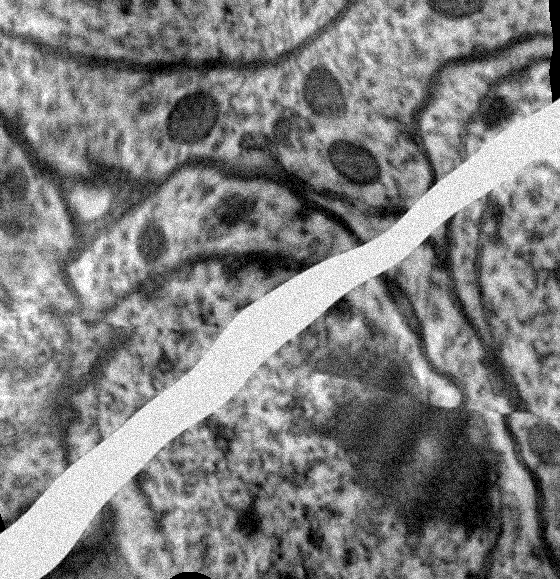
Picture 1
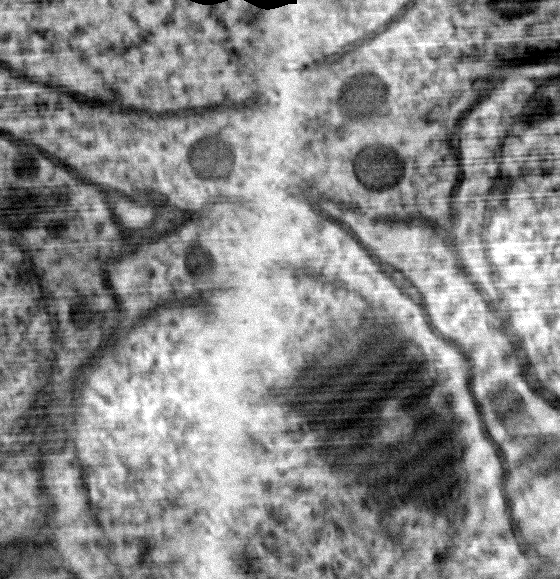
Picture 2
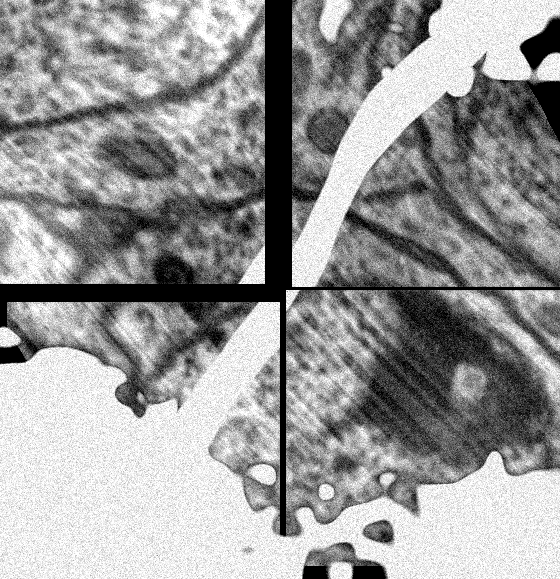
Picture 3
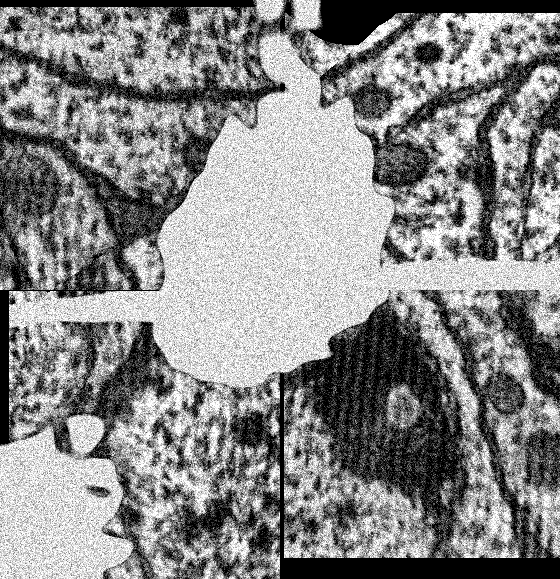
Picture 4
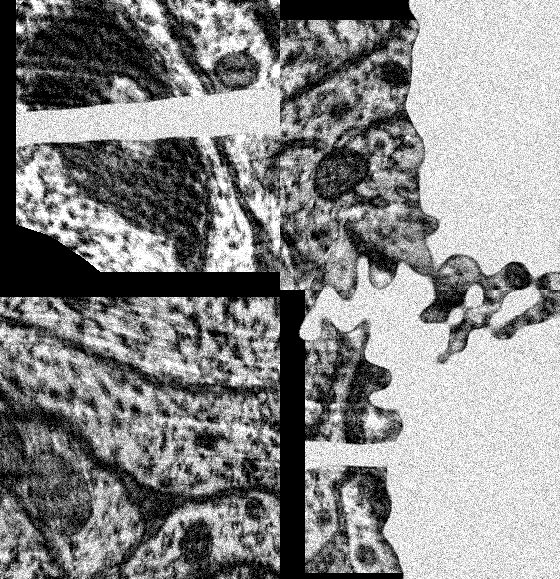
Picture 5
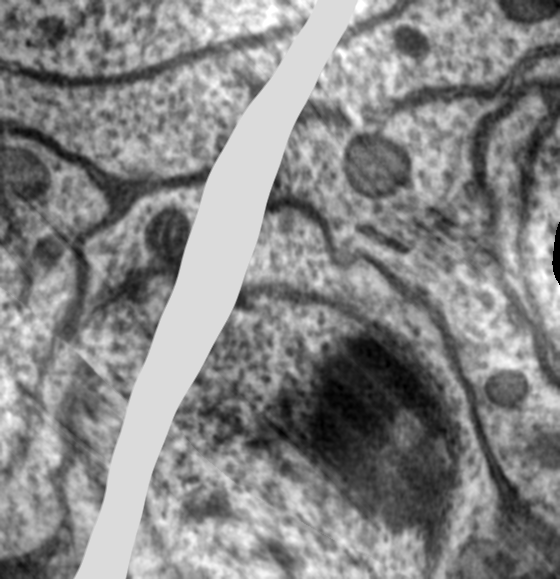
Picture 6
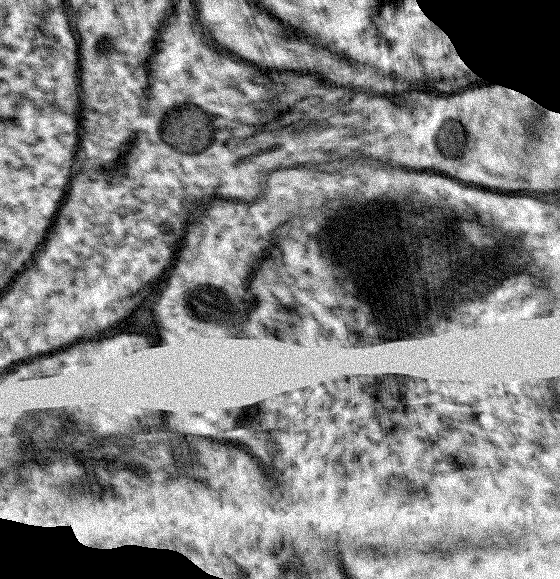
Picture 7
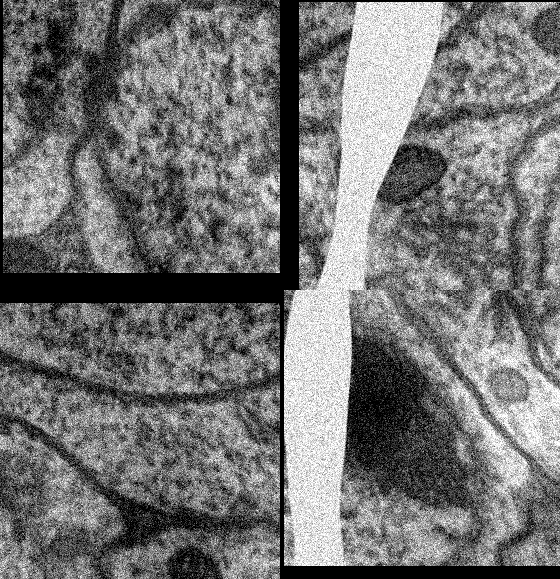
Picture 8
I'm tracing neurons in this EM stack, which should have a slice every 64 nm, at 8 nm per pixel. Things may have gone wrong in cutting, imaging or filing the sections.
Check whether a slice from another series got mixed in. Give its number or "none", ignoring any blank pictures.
none

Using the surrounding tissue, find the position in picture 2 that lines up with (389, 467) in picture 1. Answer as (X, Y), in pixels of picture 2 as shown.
(357, 441)

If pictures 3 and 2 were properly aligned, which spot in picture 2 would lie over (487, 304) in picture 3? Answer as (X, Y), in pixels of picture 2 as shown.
(445, 358)

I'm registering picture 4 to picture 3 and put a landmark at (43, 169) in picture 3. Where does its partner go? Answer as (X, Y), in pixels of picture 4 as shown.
(121, 153)

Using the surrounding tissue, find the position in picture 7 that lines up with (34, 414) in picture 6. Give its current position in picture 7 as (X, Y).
(294, 559)

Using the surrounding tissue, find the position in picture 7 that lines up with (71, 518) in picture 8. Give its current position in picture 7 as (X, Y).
(117, 419)

